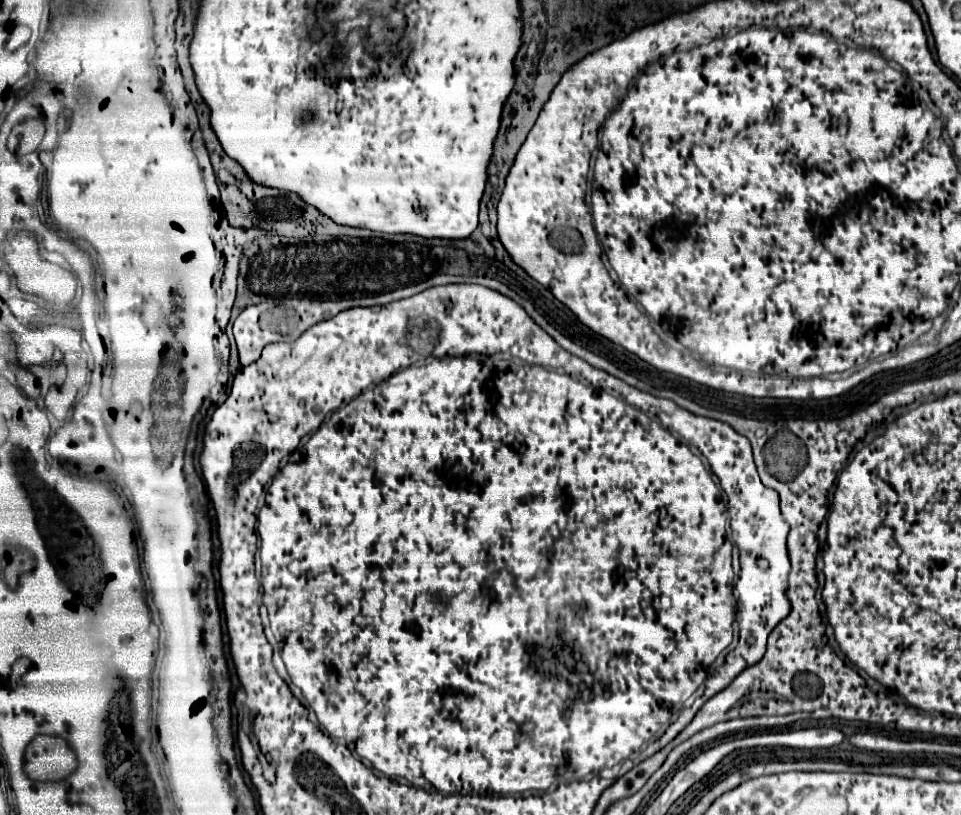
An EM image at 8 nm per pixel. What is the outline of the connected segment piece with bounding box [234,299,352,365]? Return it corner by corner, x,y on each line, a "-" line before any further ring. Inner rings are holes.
270,299
258,305
246,307
234,321
234,339
240,353
240,363
250,365
260,357
260,351
268,343
298,339
312,325
326,321
350,307
352,307
352,301
318,301
318,299

